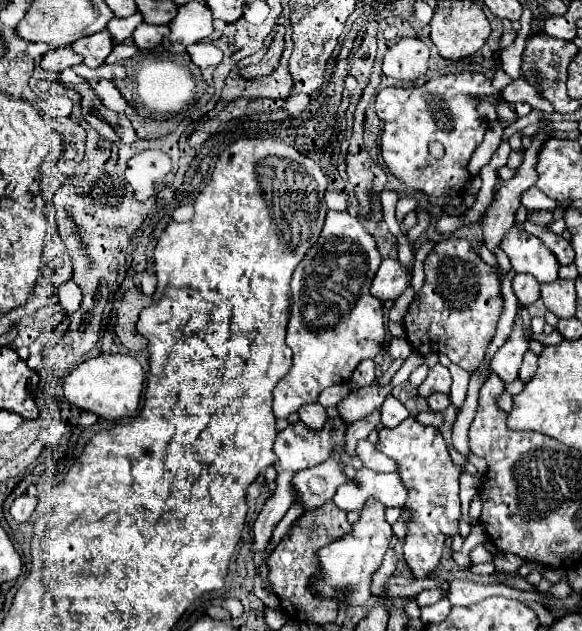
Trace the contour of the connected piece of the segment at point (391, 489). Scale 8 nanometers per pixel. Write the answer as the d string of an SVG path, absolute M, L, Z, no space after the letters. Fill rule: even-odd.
M369 468L357 470L355 478L349 480L345 486L339 486L337 494L333 496L335 506L341 510L361 510L367 498L377 498L385 506L405 506L407 488L401 482L399 474L379 474Z

